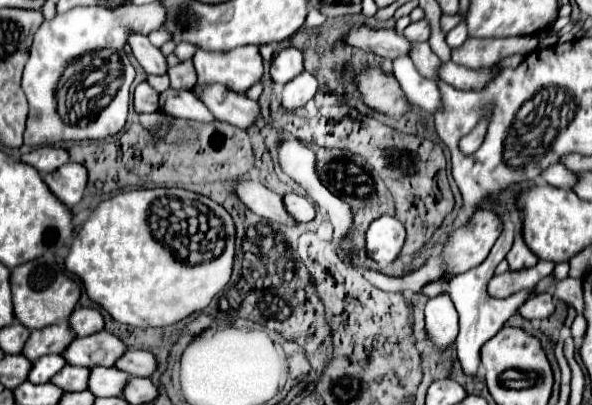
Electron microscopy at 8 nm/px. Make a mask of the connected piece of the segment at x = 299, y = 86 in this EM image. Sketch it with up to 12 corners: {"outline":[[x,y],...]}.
{"outline":[[298,74],[282,90],[282,106],[294,110],[314,98],[318,80]]}

